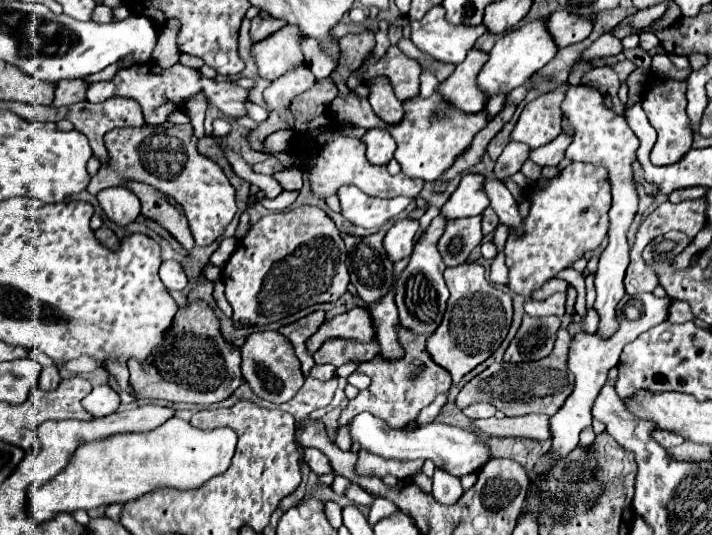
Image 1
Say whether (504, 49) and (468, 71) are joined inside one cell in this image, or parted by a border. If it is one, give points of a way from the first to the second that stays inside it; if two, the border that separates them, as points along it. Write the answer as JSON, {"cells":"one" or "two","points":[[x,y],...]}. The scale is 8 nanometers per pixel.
{"cells":"two","points":[[489,53],[488,62],[482,67],[477,78],[477,84],[480,86],[481,92],[485,92],[489,97]]}

